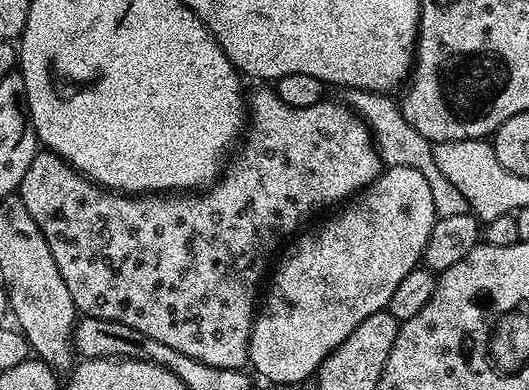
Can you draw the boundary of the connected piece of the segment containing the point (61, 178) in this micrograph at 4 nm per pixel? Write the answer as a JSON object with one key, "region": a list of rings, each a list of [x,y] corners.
{"region":[[[262,88],[266,89],[256,90],[254,97],[252,93],[248,101],[248,132],[244,137],[246,150],[235,161],[233,158],[225,166],[218,180],[201,195],[195,195],[190,191],[179,193],[171,191],[165,195],[116,193],[113,189],[103,189],[96,182],[89,181],[84,174],[73,169],[65,159],[57,157],[55,153],[40,151],[34,156],[22,180],[20,196],[24,207],[28,207],[28,215],[36,219],[36,227],[40,227],[44,239],[48,239],[48,251],[52,251],[52,259],[56,259],[56,267],[60,267],[60,275],[64,275],[64,284],[68,286],[72,303],[77,307],[79,314],[112,319],[116,323],[128,323],[128,327],[136,327],[136,331],[144,331],[144,335],[149,335],[157,342],[164,343],[165,346],[172,347],[173,350],[191,356],[200,363],[210,364],[212,367],[241,370],[249,362],[250,332],[254,326],[256,306],[260,301],[260,290],[267,276],[266,260],[277,251],[278,244],[285,237],[293,238],[299,232],[298,224],[308,220],[310,213],[316,212],[321,205],[337,206],[343,199],[353,198],[355,194],[374,182],[384,168],[384,161],[378,158],[378,149],[374,146],[375,138],[371,134],[369,125],[353,109],[342,103],[333,105],[330,99],[323,99],[320,104],[303,109],[288,107],[284,99],[275,95],[273,88]]]}

